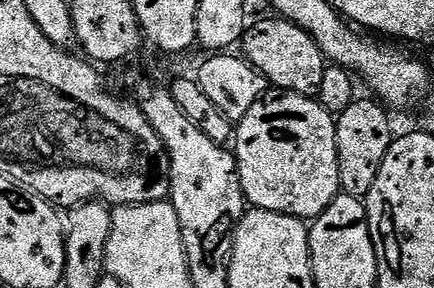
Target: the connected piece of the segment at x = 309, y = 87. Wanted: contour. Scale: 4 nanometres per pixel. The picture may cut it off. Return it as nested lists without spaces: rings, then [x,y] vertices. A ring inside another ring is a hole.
[[[271,19],[260,20],[253,28],[251,25],[245,31],[242,41],[243,59],[254,65],[268,79],[273,89],[281,92],[297,92],[313,98],[319,97],[326,58],[318,42],[314,42],[314,38],[306,34],[306,30],[294,26],[286,19]]]

